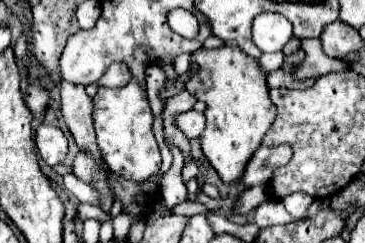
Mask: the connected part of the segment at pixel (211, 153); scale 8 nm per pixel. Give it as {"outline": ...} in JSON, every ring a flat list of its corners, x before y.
{"outline":[[238,46,196,50,192,54,192,62,196,62,200,70,186,82,188,92,206,102,206,128,200,136,202,152,226,184,238,182,250,162,250,156,254,156,262,144,262,138,276,116,276,106,268,96,266,78,258,62,242,54]]}

